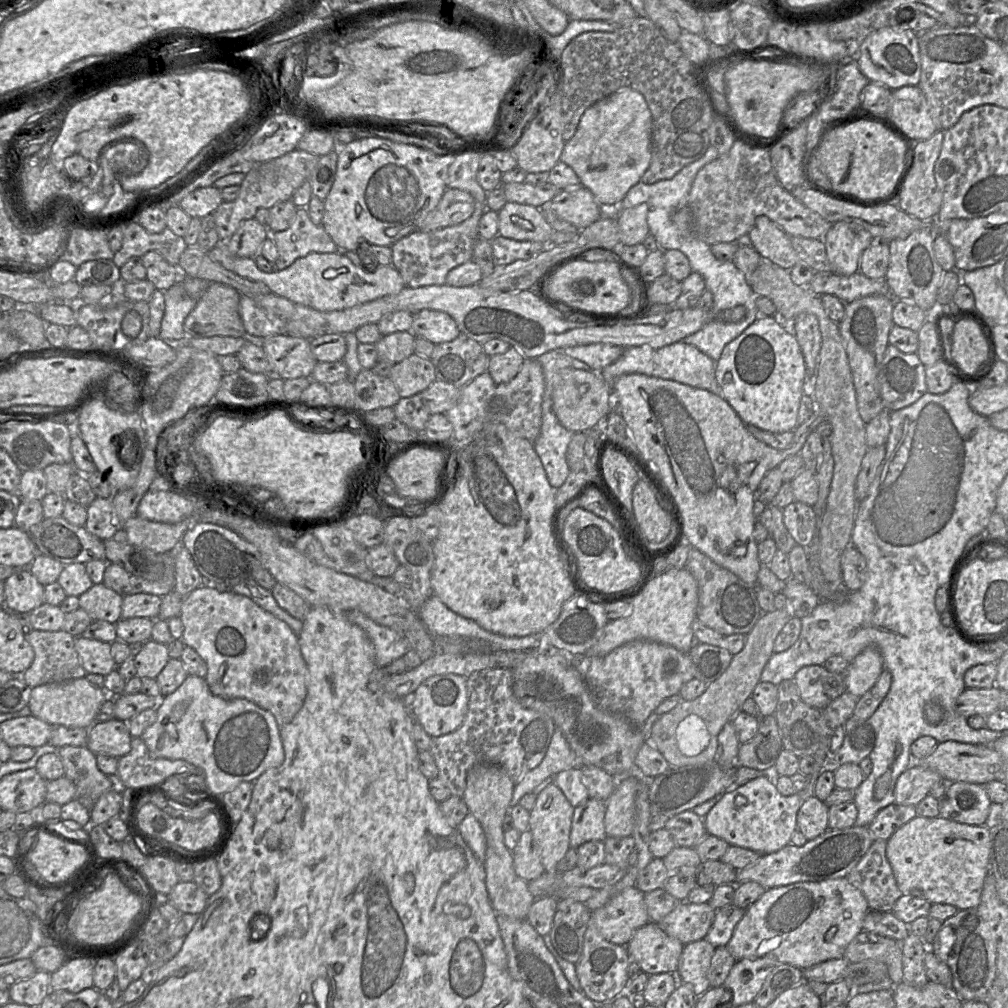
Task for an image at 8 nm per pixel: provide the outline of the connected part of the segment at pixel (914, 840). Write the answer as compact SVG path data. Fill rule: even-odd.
M916 816L887 840L886 856L903 895L920 893L931 904L975 908L989 874L990 829L942 818Z

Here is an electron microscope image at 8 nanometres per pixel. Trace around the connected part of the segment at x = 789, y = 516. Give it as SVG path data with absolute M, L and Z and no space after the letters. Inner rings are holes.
M794 501L783 509L783 519L796 543L808 547L817 533L817 515L814 507Z

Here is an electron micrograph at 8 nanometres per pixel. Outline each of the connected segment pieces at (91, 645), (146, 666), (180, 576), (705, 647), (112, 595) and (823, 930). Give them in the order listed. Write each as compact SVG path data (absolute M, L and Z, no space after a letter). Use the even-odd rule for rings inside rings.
M81 635L75 638L75 649L87 674L106 676L118 667L109 642L88 639Z
M152 639L145 642L143 648L134 656L138 677L157 678L170 659L167 645Z
M184 545L175 547L173 558L175 563L175 588L174 590L185 598L196 588L206 583L203 576L198 571L193 558Z
M695 642L689 654L695 667L695 677L706 684L718 679L734 656L724 647L699 642Z
M103 582L94 584L79 596L79 607L85 610L92 620L105 620L116 624L121 617L123 596L106 586Z
M846 877L769 888L745 910L726 948L737 961L772 957L780 963L805 970L826 960L843 958L849 943L863 931L863 921L869 910L862 892Z

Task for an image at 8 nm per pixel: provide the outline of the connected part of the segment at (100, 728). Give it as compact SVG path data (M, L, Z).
M119 719L96 721L88 729L86 746L96 755L105 754L120 758L129 753L131 740L127 722Z

